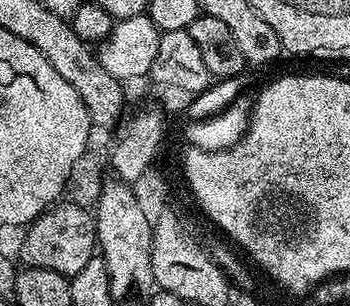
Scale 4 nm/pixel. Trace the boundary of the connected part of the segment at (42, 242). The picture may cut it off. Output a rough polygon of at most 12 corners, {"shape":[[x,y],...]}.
{"shape":[[55,202],[17,259],[67,278],[96,256],[89,207]]}

